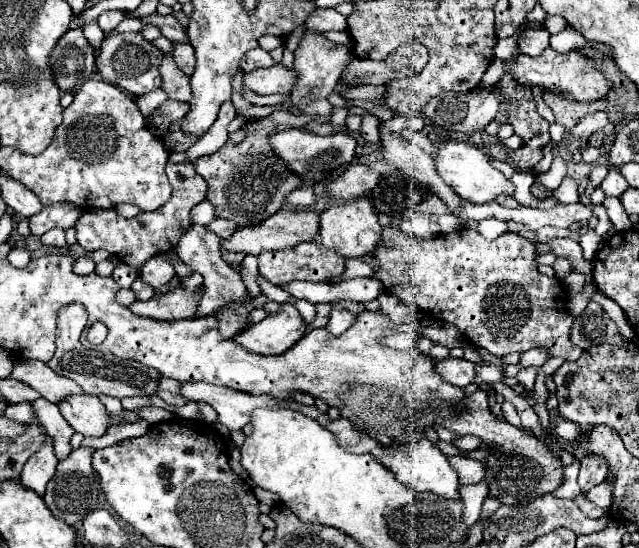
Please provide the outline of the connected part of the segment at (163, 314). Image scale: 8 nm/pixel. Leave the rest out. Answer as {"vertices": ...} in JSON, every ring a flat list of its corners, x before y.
{"vertices":[[175,288,167,294,157,294,147,302,133,302,129,308,137,316,149,316,157,322,177,322,193,318,193,304,197,304,197,296,201,290,197,290,193,296,185,294,183,288]]}

